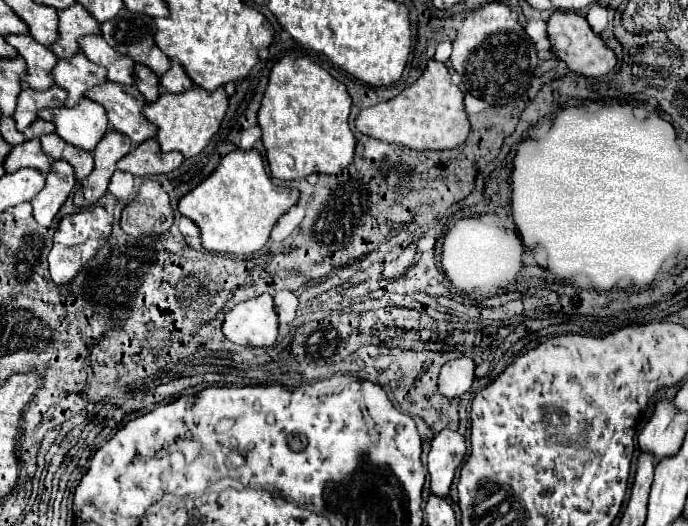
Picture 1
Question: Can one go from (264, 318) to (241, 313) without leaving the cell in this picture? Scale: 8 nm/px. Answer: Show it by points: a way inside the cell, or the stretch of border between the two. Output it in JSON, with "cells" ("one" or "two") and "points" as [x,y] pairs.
{"cells":"one","points":[[253,316]]}

